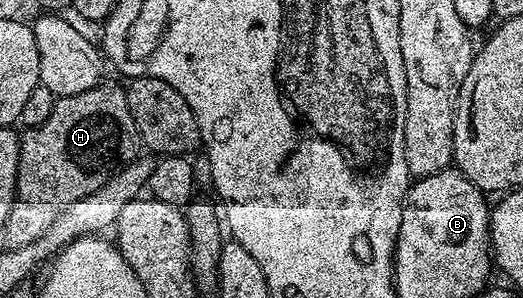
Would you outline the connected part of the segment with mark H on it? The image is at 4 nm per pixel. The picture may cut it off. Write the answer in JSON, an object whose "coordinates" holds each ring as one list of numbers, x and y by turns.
{"coordinates":[[99,84,79,96,57,98,43,124,20,135,17,196,31,204,64,208,95,192,111,172,138,157,139,139,122,87]]}

